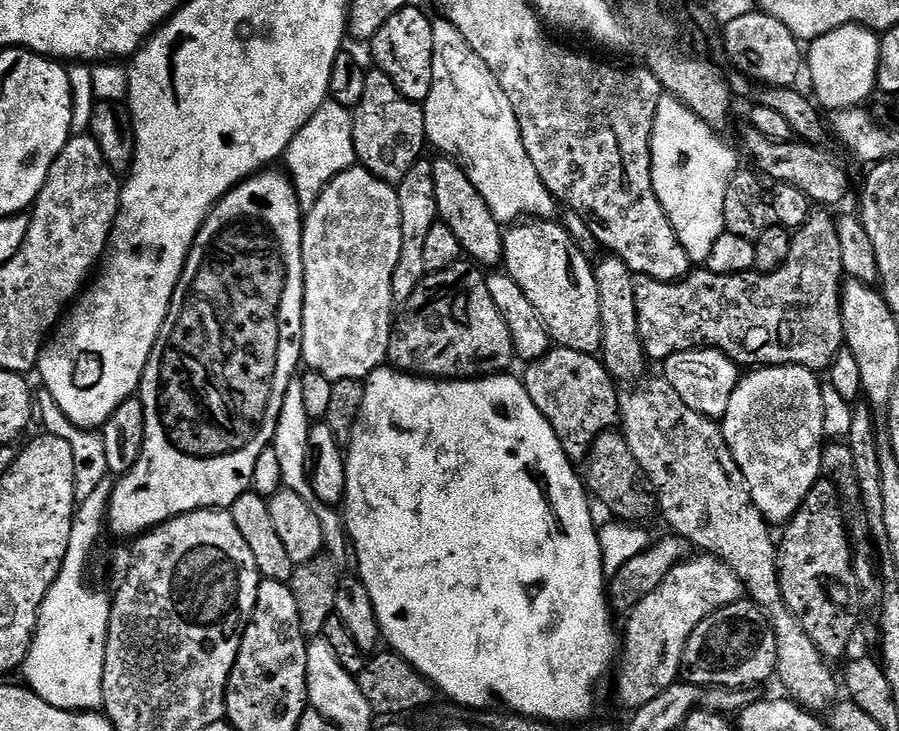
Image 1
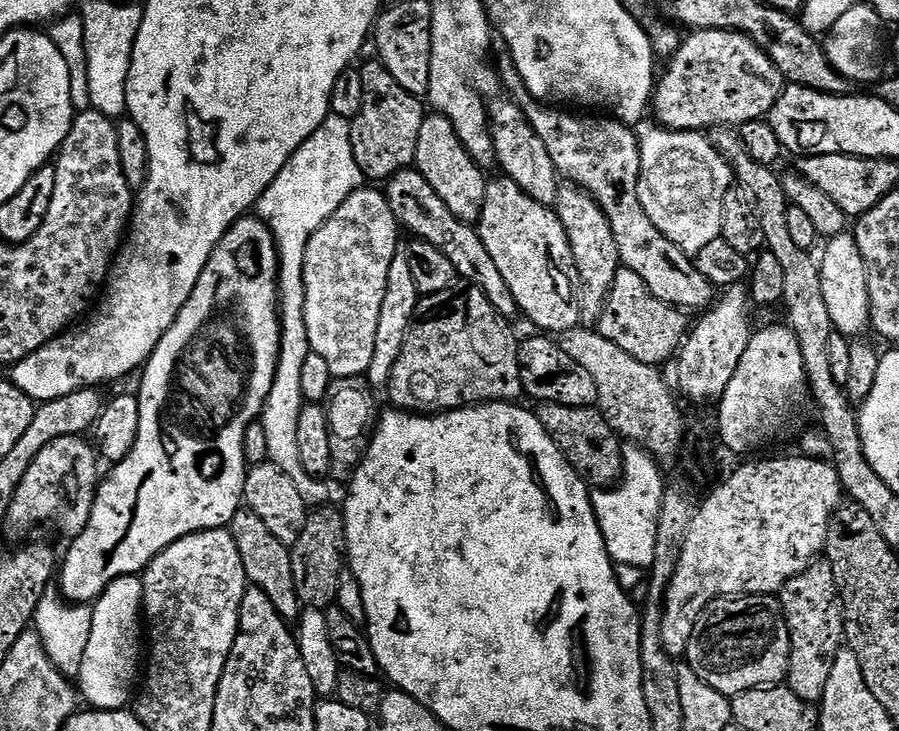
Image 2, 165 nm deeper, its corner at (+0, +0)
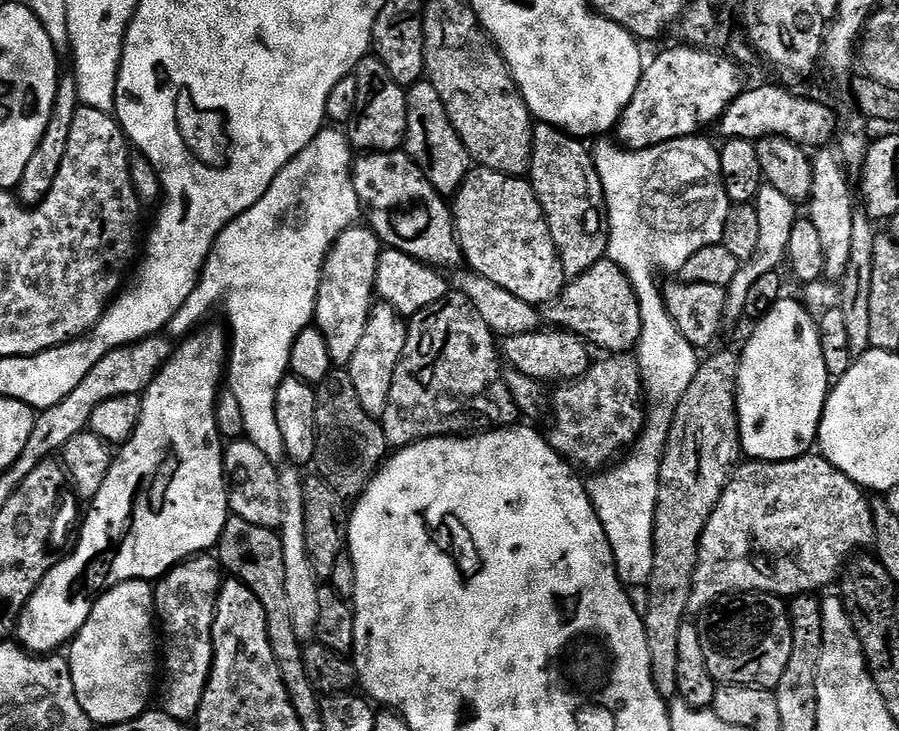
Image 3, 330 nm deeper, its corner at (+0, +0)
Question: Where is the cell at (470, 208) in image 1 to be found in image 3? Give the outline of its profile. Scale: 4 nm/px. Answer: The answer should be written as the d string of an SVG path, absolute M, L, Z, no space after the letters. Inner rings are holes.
M431 82L413 84L408 94L408 139L406 151L412 161L424 172L434 190L445 198L455 197L462 182L468 177L474 161L468 155L466 146L450 122L450 114L442 102L442 94L434 90Z

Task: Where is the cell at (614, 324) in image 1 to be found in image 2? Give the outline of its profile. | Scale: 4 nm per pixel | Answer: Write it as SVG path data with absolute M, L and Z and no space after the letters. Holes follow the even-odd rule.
M561 187L554 211L566 230L566 238L574 254L574 266L579 284L580 319L585 325L595 325L604 309L608 291L614 286L614 278L622 267L614 230L610 230L610 222L595 198L582 188Z

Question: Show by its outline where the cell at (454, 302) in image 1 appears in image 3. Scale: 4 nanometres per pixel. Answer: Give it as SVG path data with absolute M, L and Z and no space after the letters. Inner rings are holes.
M459 290L411 317L406 350L398 364L388 408L382 417L389 445L399 450L435 436L462 436L515 425L518 420L516 403L504 381L505 369L500 368L500 362L502 364L502 352L496 333L486 326L486 318L478 314L474 302Z

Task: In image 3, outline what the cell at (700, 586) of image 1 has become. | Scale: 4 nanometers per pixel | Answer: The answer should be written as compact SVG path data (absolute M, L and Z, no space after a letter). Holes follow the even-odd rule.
M820 454L800 456L796 460L783 460L777 464L741 463L732 481L724 487L718 506L704 527L700 539L700 561L696 564L688 603L689 613L695 614L708 607L711 609L711 604L719 596L728 598L733 594L767 592L781 598L795 598L819 593L819 588L826 587L836 575L836 579L841 575L855 548L868 550L875 545L873 505L868 504L867 498L865 489L846 478L846 474L839 472Z

